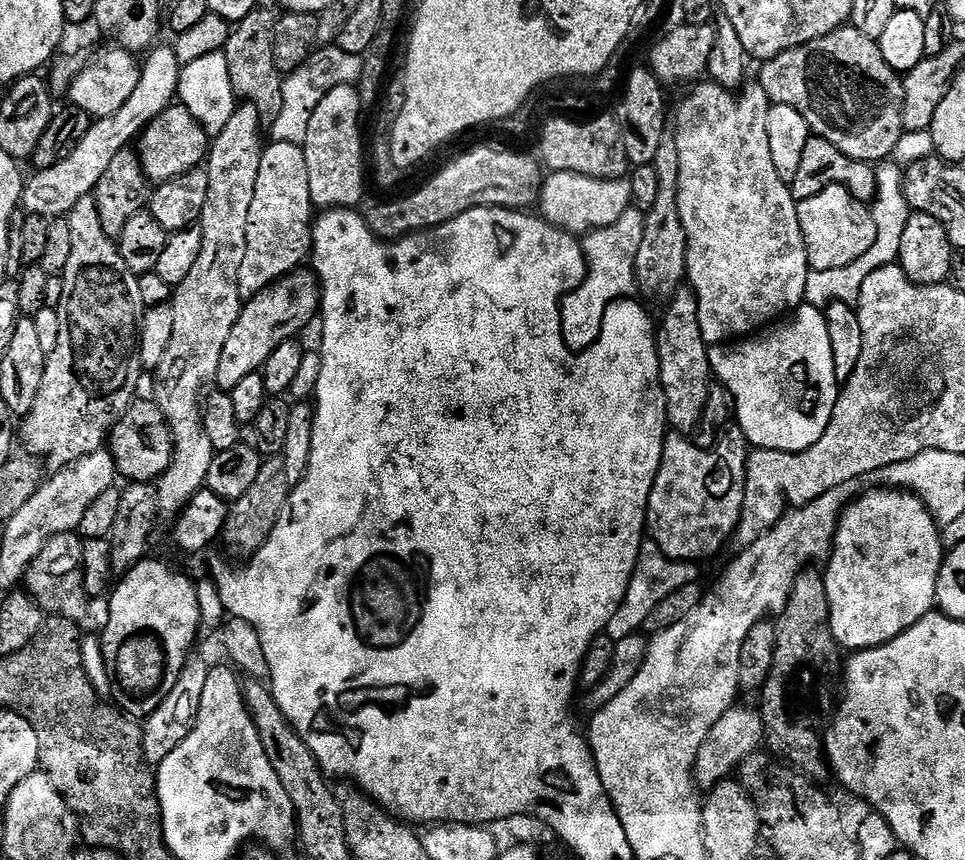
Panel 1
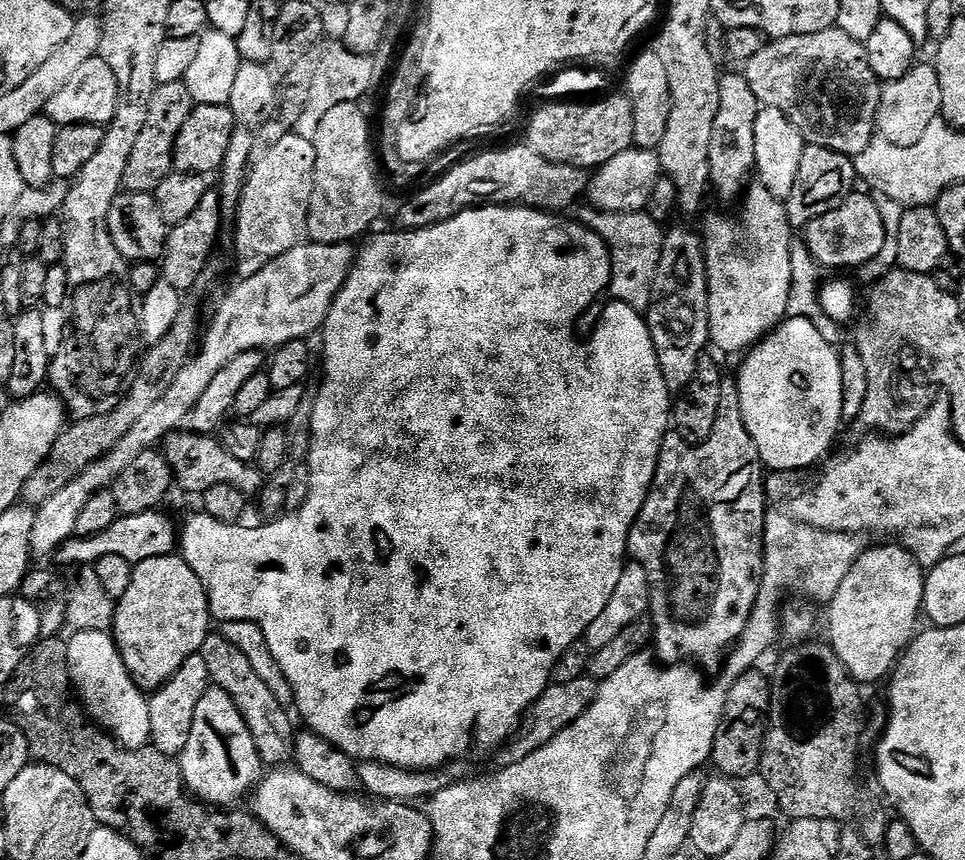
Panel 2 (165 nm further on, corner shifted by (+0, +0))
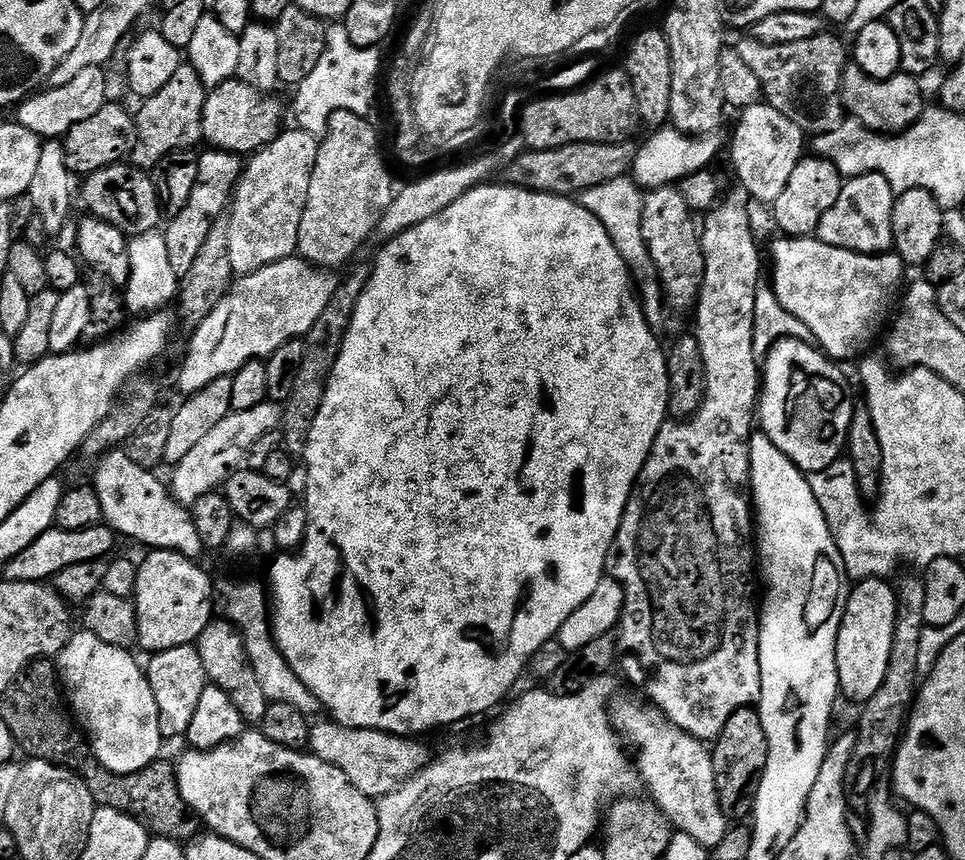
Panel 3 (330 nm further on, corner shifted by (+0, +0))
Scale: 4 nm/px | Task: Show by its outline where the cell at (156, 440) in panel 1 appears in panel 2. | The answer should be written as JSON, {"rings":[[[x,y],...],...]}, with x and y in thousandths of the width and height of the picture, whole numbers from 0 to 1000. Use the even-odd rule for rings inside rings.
{"rings":[[[183,500],[169,513],[168,524],[174,534],[181,566],[188,567],[191,572],[209,574],[222,565],[237,563],[251,576],[261,579],[276,563],[275,552],[265,544],[264,538],[247,537],[247,533],[234,524],[232,517],[220,505]]]}

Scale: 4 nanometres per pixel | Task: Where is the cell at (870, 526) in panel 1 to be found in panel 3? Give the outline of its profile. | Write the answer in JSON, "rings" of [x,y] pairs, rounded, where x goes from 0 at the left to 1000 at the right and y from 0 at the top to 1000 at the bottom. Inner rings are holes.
{"rings":[[[916,672],[892,674],[880,687],[879,703],[868,733],[866,773],[872,806],[894,816],[914,798],[918,774],[922,774],[922,751],[926,751],[928,722],[928,686]]]}

